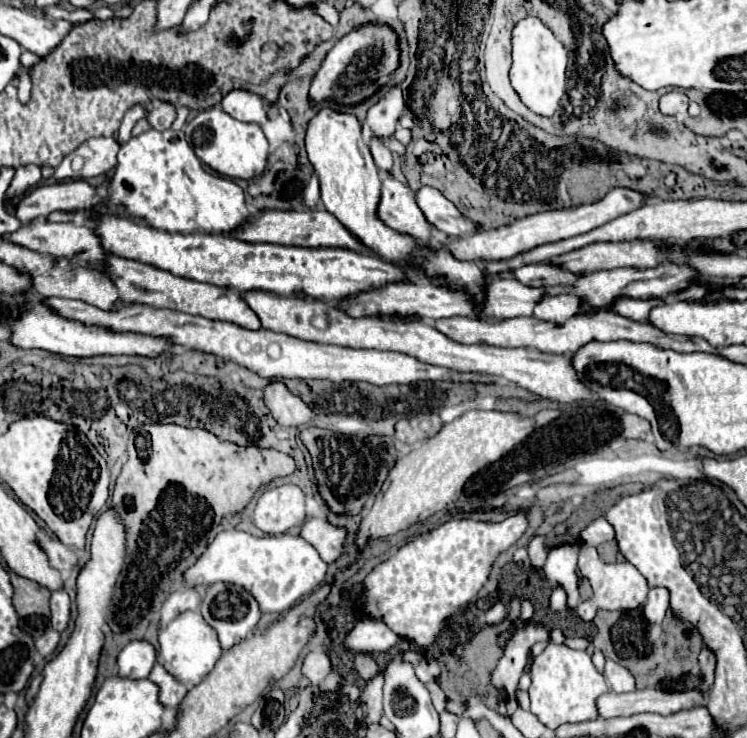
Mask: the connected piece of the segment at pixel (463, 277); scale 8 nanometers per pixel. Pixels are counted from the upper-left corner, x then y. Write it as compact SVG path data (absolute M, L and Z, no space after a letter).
M321 109L309 121L305 145L309 161L321 181L321 201L325 209L333 217L337 217L341 225L345 225L345 229L349 229L349 233L353 233L353 237L357 237L361 245L365 245L379 259L405 267L405 271L421 271L423 277L435 285L445 285L449 289L469 293L473 301L483 307L485 285L489 285L489 279L485 277L485 271L477 261L457 261L447 249L423 245L411 235L397 233L377 217L377 205L381 199L381 177L369 149L363 143L361 125L353 115L333 109Z

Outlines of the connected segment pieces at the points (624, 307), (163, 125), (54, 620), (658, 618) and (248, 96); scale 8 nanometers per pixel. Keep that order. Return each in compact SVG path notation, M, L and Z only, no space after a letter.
M619 297L615 303L613 303L613 311L617 311L619 315L627 317L627 319L633 319L633 321L639 321L639 323L647 323L647 315L649 315L649 309L655 307L655 305L661 305L663 301L659 299L649 299L649 301L641 301L641 299L629 299L629 297Z
M157 103L159 107L155 107L149 115L147 115L147 121L151 123L153 129L159 129L159 131L165 131L171 127L173 119L175 119L175 107L169 105L169 103Z
M53 591L51 593L51 627L57 631L67 629L71 615L71 599L65 591Z
M653 587L649 591L649 597L647 597L647 603L645 603L645 619L655 625L655 623L661 623L665 613L669 609L669 589L665 587Z
M235 89L235 91L225 93L221 101L221 109L229 113L231 117L245 121L245 123L257 123L257 125L267 123L263 101L245 89Z

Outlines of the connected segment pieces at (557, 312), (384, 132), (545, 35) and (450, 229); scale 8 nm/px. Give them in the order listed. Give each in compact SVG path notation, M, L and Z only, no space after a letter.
M545 295L543 301L535 307L533 317L563 323L565 319L569 319L569 317L573 317L577 313L581 313L581 299L569 297L569 295L559 295L559 297Z
M399 89L381 91L379 95L375 95L373 105L367 113L367 125L377 139L387 141L389 137L393 137L403 107L405 107L405 101Z
M525 17L511 29L511 69L509 81L519 99L537 115L553 117L567 87L567 49L539 17Z
M421 187L415 193L417 205L427 217L427 221L437 227L439 231L445 231L453 237L467 235L475 231L475 223L459 213L459 209L435 187Z

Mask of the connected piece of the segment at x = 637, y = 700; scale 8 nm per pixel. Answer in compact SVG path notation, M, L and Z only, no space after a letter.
M643 689L633 693L603 693L597 699L597 713L601 719L629 717L635 713L651 711L659 715L671 715L679 711L689 711L693 707L705 705L707 697L701 689L689 691L667 691L667 689Z

